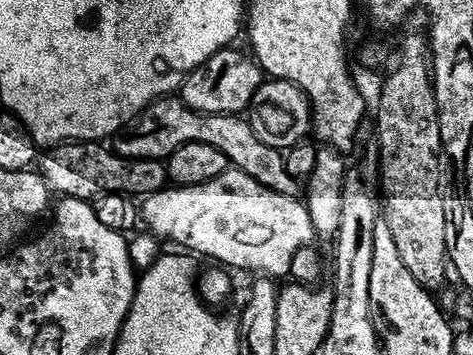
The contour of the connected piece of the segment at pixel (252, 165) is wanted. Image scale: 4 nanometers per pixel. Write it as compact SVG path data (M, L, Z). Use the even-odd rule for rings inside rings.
M163 97L143 107L125 127L114 132L112 150L125 159L165 160L180 145L185 143L207 143L226 155L231 168L248 173L260 185L276 193L297 196L300 191L299 180L292 177L286 168L286 155L279 148L265 144L258 133L253 131L249 118L237 115L200 114L188 109L181 97Z

